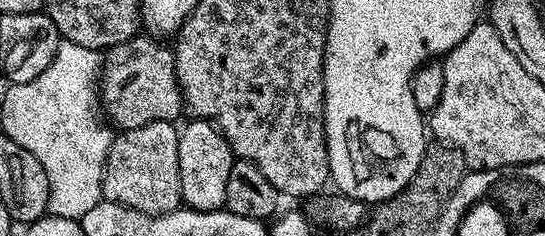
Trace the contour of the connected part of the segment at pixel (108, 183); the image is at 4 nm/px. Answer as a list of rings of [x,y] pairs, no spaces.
[[[153,121],[137,129],[119,131],[112,138],[103,174],[103,199],[137,209],[146,215],[180,210],[183,203],[177,157],[179,127],[174,122]]]

